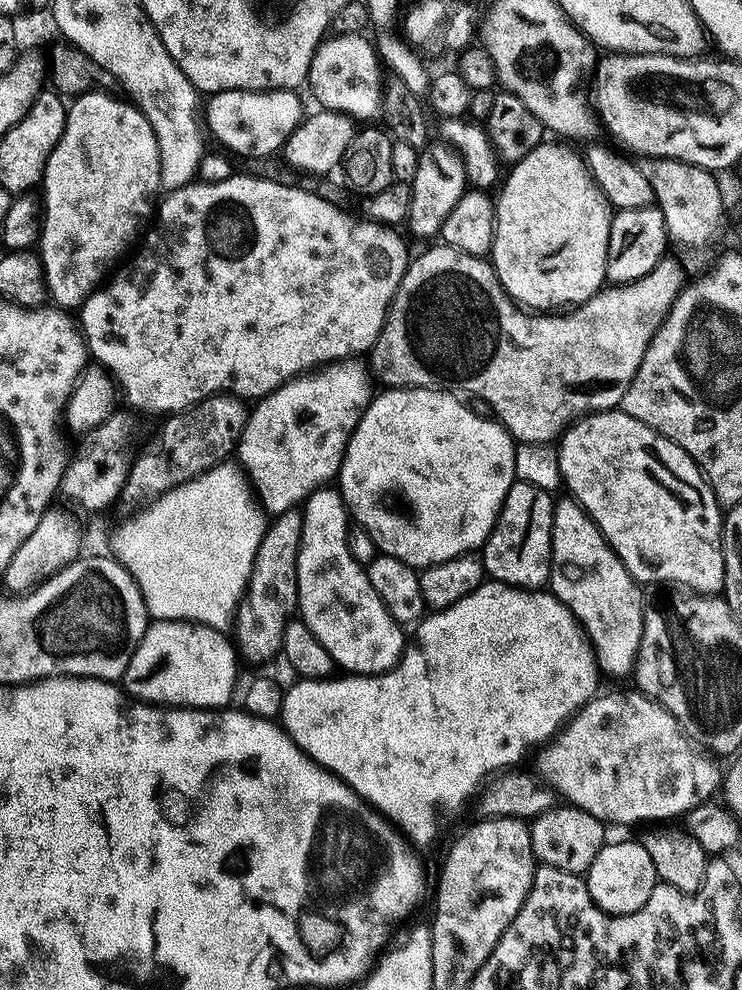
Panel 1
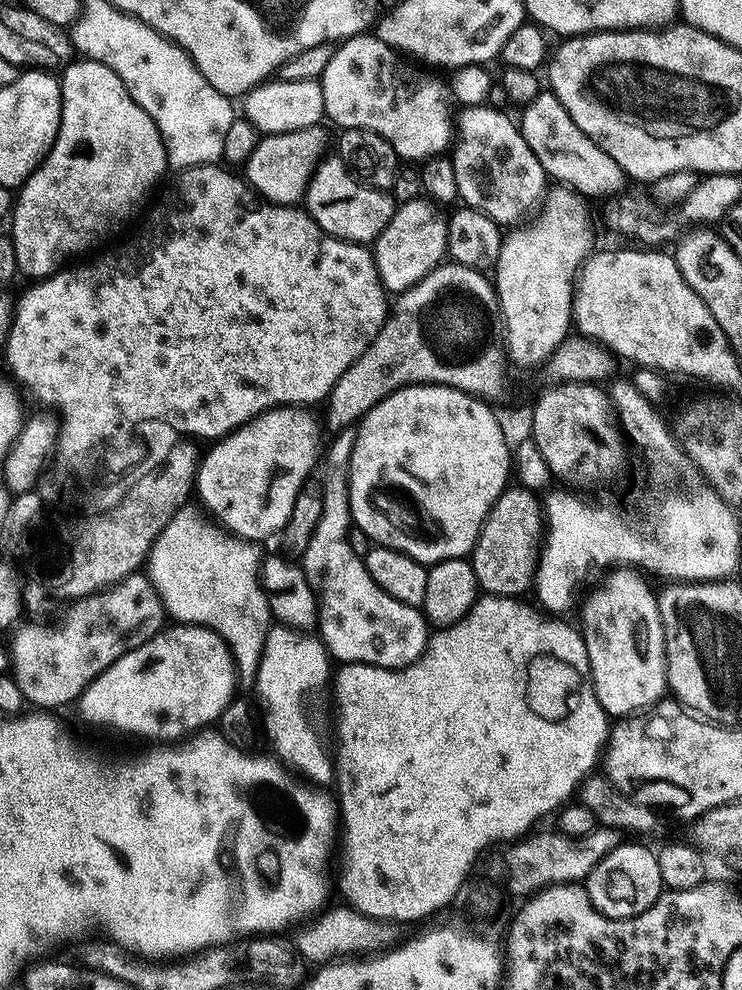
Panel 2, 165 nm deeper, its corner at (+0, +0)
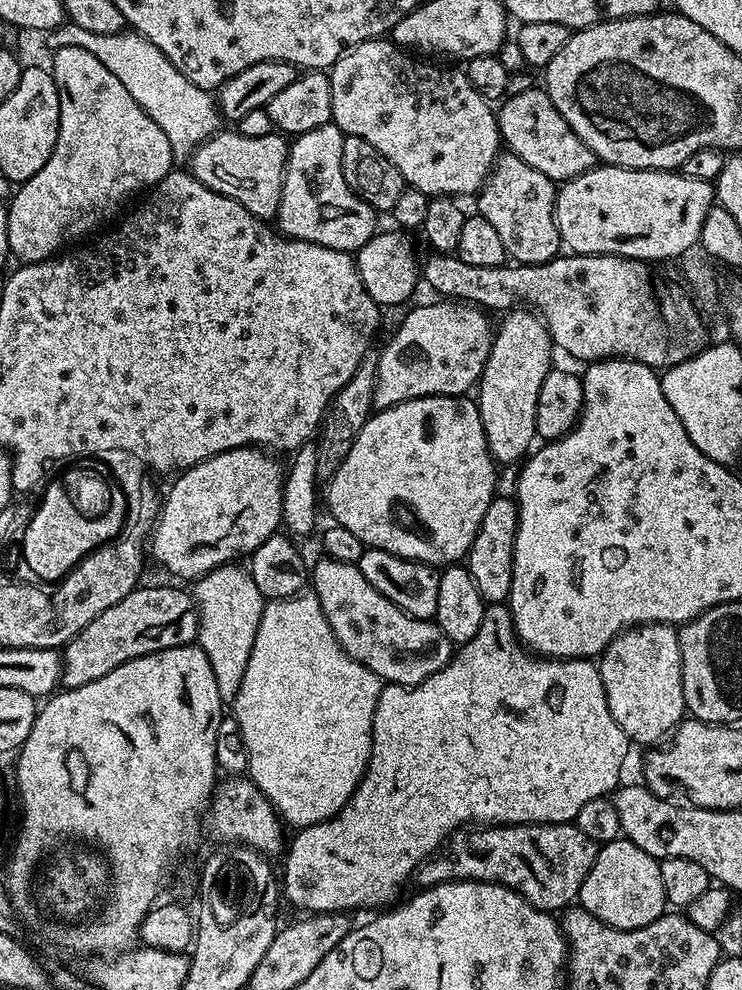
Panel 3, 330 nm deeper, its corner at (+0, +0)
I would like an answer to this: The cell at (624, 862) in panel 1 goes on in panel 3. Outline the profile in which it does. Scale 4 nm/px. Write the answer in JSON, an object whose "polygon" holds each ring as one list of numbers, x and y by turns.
{"polygon":[[623,838,599,845,590,874,586,874,586,882,582,882,578,904,594,914,594,918,618,930,650,926,650,922,666,912,660,861]]}

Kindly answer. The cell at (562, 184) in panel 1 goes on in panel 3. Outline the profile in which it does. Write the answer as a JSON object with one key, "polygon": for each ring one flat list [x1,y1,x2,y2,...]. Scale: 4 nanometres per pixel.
{"polygon":[[512,310,501,320,504,321,495,329,492,349,486,358,474,399,480,407,482,430,492,459,497,465,504,466,515,460,523,461,533,447,532,440,537,439,538,390,542,390,546,374,553,371,554,345,548,327,535,311]]}

